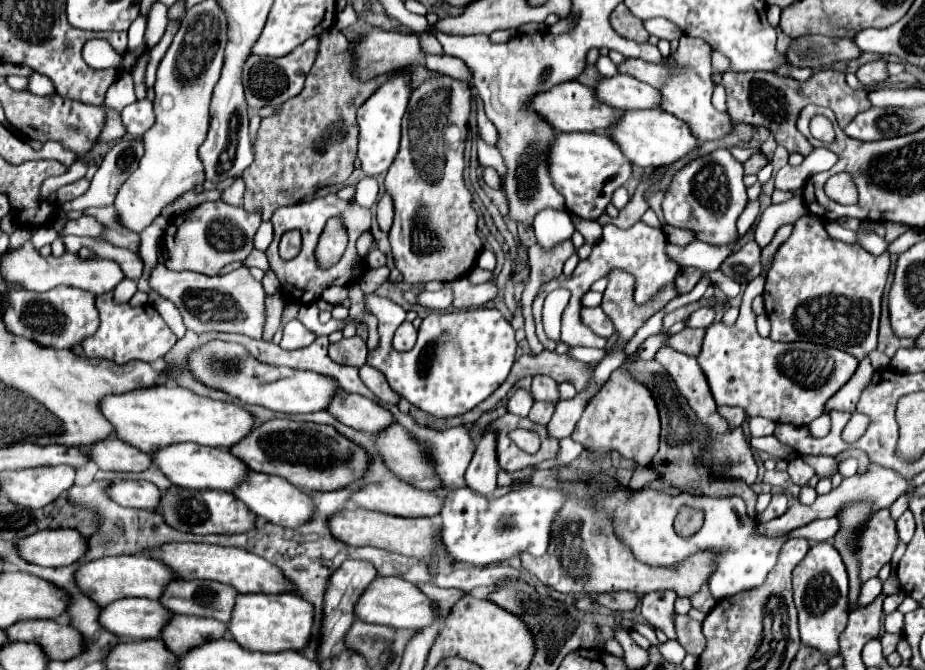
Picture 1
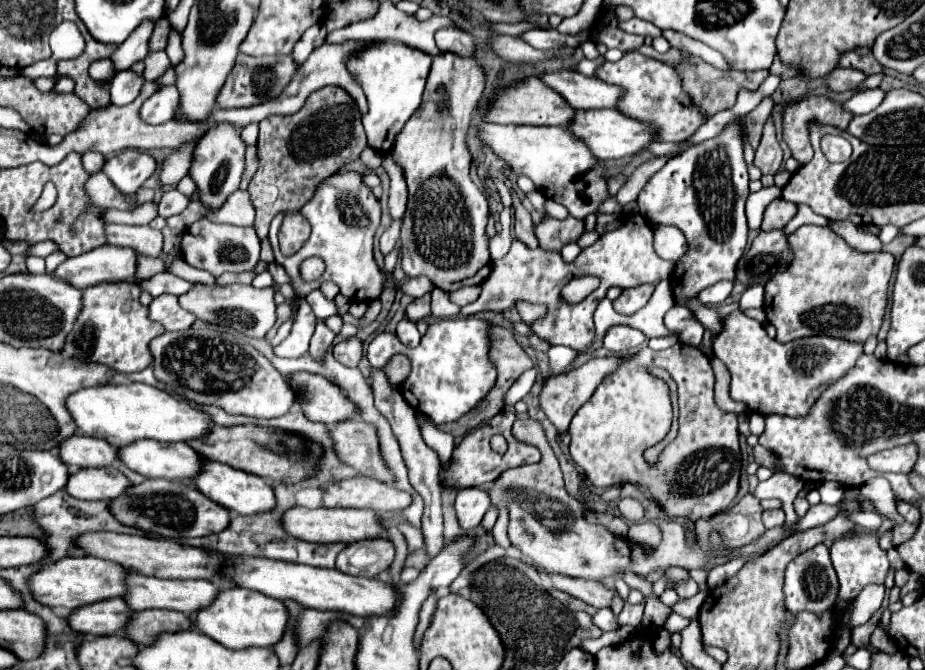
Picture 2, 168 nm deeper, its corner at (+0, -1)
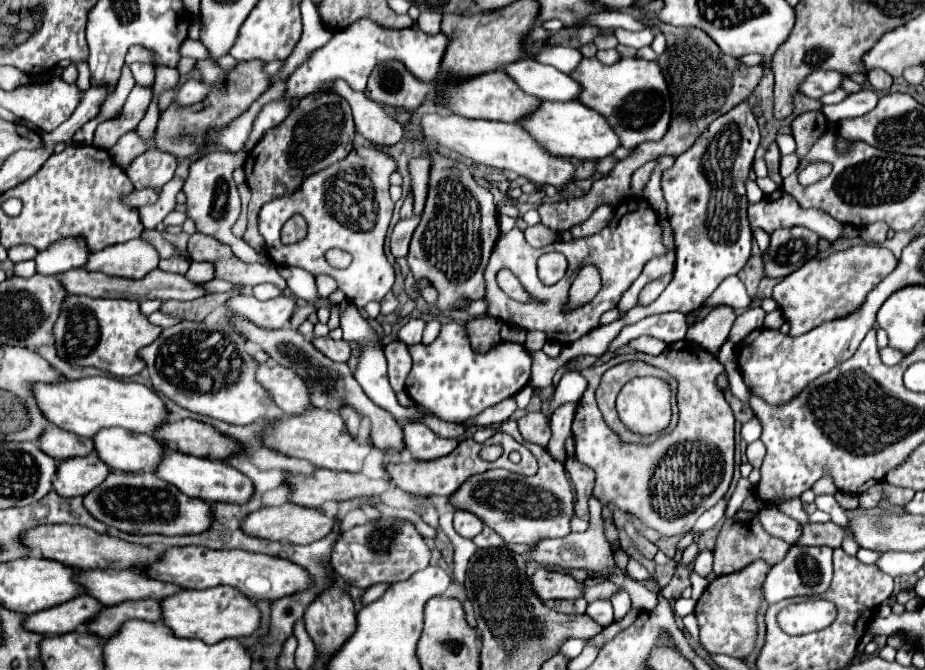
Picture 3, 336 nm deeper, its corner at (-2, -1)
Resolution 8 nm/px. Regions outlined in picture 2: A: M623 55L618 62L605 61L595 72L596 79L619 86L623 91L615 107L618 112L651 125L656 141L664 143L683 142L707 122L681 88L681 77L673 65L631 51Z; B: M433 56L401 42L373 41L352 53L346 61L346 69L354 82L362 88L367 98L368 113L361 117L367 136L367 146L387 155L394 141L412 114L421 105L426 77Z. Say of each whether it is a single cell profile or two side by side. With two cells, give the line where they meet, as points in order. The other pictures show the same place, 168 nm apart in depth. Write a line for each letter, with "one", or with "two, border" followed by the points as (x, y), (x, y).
A: one
B: one

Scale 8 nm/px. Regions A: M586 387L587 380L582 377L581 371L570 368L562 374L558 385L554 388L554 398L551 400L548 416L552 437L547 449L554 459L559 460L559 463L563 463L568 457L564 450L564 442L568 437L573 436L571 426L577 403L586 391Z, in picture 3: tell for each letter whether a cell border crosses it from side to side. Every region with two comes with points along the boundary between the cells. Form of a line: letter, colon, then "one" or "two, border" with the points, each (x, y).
A: two, border (576, 403), (574, 401), (566, 401), (558, 405), (550, 414)

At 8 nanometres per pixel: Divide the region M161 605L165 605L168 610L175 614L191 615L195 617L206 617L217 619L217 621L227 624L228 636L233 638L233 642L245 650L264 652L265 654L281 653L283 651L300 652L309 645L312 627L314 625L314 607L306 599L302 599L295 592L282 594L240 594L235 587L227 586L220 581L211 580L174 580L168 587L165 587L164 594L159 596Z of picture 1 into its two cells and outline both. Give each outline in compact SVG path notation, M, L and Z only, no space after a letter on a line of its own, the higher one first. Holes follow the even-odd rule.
M179 578L165 587L164 594L159 596L159 601L161 605L165 605L168 610L175 612L175 614L217 619L217 621L229 624L238 595L241 594L235 587L227 586L220 581L185 581Z
M295 592L282 594L241 594L236 598L232 619L229 619L228 636L245 650L265 654L283 651L300 652L309 645L314 625L314 607Z

